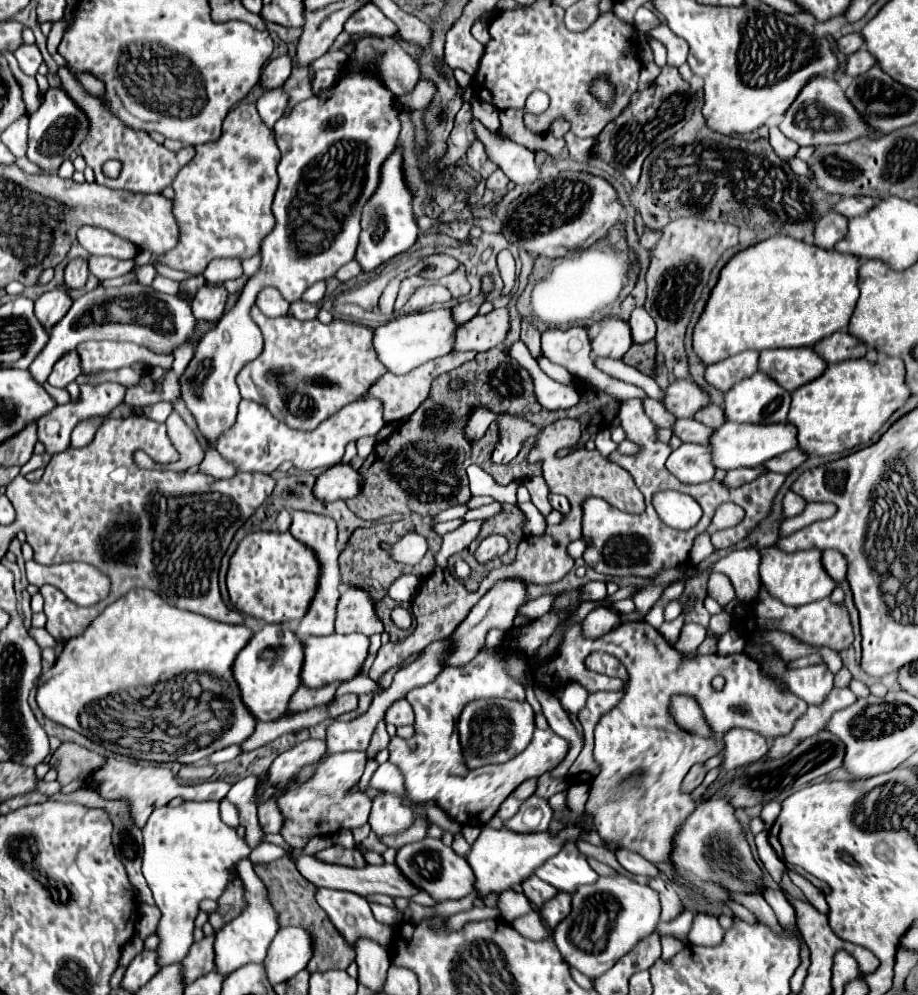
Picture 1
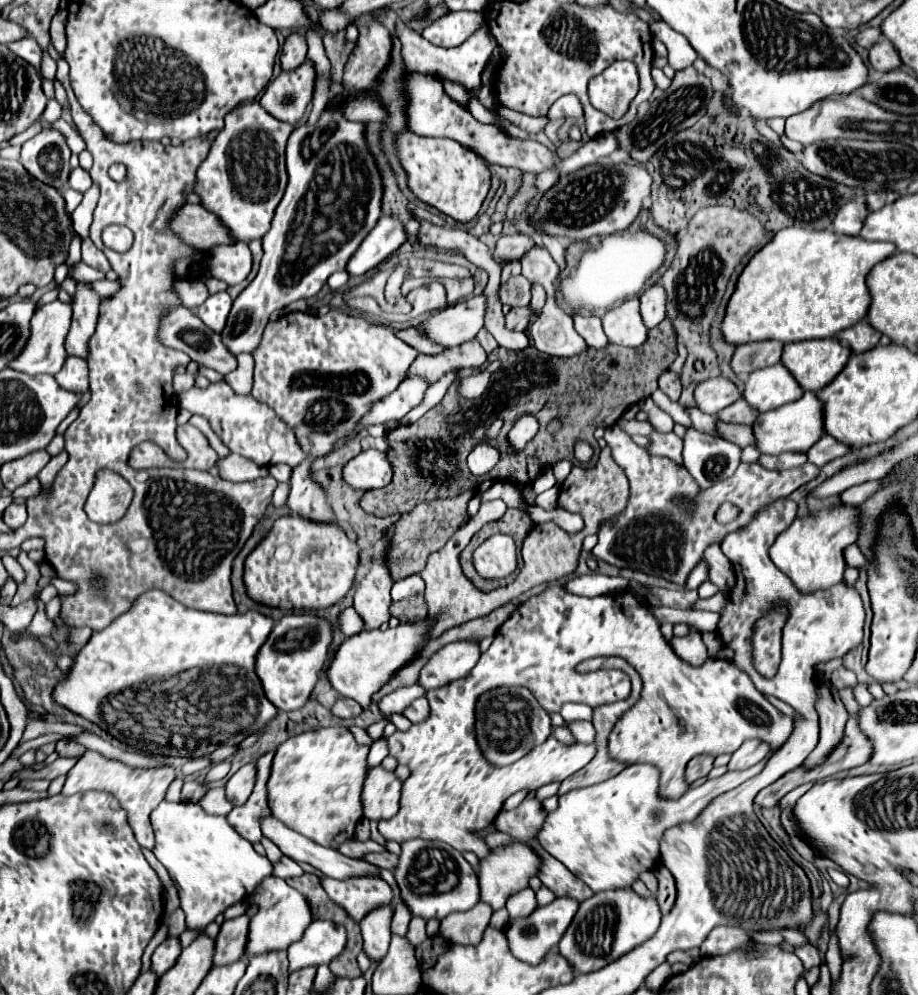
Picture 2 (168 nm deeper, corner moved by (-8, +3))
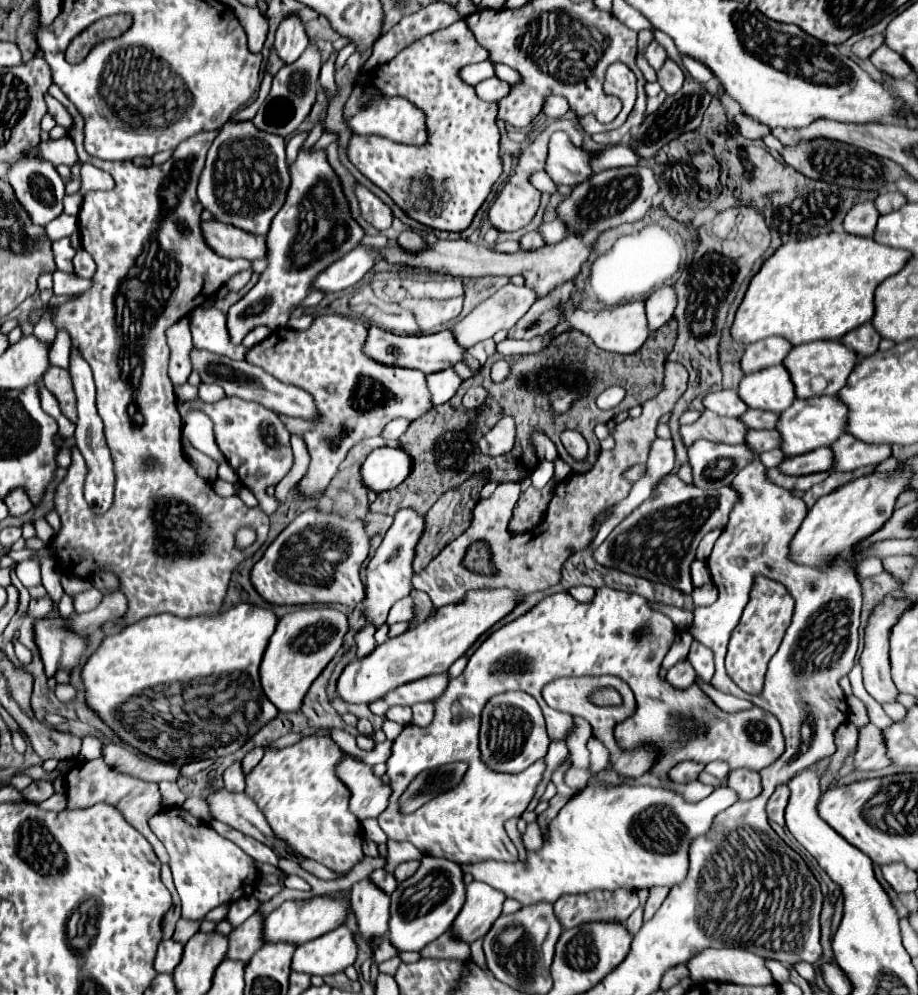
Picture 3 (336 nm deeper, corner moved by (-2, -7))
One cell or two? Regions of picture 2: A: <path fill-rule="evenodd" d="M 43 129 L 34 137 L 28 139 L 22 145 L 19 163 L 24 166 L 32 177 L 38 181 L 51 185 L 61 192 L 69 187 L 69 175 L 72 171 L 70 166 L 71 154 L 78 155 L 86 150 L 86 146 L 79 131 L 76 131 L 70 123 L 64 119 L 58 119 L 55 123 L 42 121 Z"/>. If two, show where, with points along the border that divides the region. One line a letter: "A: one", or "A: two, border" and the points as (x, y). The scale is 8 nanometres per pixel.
A: two, border (43, 128), (48, 127), (56, 130), (71, 153)

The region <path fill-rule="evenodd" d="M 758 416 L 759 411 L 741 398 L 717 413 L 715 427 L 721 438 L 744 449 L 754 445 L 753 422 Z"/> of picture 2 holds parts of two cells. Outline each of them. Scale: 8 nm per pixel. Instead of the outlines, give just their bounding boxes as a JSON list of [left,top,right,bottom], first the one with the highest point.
[[716,398,759,425],[715,420,754,449]]

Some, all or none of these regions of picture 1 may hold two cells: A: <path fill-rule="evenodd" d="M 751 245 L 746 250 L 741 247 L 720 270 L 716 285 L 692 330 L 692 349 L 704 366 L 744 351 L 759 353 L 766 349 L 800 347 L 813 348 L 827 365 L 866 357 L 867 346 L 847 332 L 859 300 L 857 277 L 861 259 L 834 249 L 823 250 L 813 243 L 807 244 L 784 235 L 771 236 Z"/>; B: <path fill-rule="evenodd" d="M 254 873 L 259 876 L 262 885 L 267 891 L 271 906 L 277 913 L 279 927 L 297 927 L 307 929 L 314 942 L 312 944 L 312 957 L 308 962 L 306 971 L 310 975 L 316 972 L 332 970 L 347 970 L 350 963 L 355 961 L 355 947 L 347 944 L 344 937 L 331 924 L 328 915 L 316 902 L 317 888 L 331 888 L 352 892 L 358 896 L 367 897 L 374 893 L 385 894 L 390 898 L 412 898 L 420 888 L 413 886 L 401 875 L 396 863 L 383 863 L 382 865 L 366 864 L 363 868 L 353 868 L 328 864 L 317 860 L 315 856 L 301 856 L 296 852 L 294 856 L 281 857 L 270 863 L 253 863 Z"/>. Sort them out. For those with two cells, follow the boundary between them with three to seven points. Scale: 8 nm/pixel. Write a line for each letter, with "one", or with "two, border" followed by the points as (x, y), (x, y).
A: two, border (846, 331), (835, 331), (820, 339), (812, 347)
B: two, border (292, 856), (291, 858), (299, 873), (317, 887)

